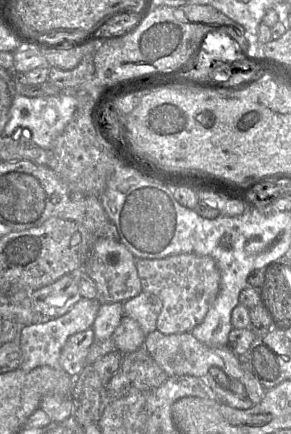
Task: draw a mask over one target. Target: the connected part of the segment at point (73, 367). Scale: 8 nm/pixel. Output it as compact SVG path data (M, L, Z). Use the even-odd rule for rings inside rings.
M92 327L67 339L61 351L60 364L69 375L76 377L87 364L87 354L94 339Z

